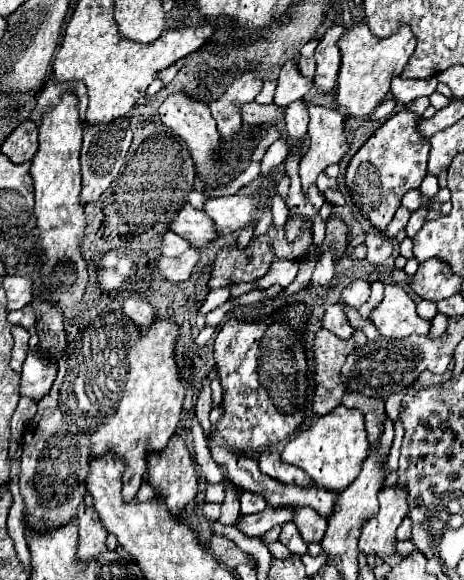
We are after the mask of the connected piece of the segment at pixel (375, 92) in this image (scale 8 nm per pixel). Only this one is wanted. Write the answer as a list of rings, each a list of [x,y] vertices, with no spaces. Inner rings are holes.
[[[365,22],[353,24],[349,30],[345,30],[345,34],[339,38],[337,44],[341,50],[341,70],[335,90],[335,102],[339,106],[339,112],[345,116],[371,114],[385,100],[391,78],[403,72],[407,58],[411,58],[415,50],[415,44],[417,40],[407,24],[397,28],[397,32],[387,38],[373,36]]]

